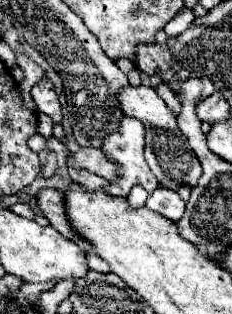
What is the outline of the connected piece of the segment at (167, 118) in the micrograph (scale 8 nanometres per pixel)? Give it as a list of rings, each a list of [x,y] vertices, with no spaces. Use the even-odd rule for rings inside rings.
[[[127,87],[119,93],[119,103],[123,107],[123,113],[129,117],[139,119],[143,125],[151,125],[145,127],[145,159],[149,163],[151,173],[157,175],[161,187],[173,189],[177,191],[179,187],[187,185],[187,187],[195,187],[199,177],[201,177],[201,163],[199,159],[193,155],[193,151],[189,149],[187,137],[181,135],[179,127],[177,127],[177,115],[165,105],[165,101],[151,89],[151,87]]]

